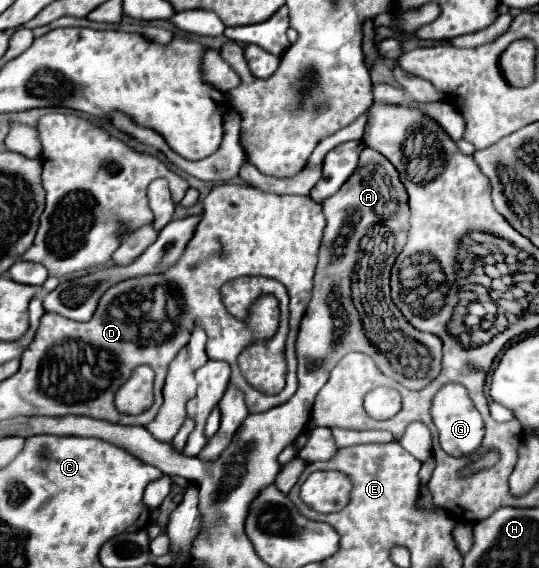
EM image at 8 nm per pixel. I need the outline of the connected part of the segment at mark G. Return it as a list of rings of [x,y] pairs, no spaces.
[[[446,384],[444,388],[440,388],[440,392],[436,392],[436,396],[432,398],[432,406],[430,406],[430,414],[432,420],[438,428],[438,436],[440,436],[440,446],[450,454],[450,456],[468,456],[472,454],[484,436],[484,422],[480,412],[476,412],[476,406],[472,404],[468,392],[464,386],[460,384]]]

